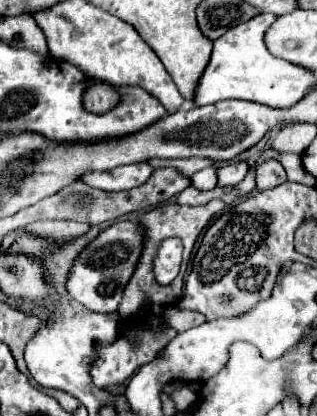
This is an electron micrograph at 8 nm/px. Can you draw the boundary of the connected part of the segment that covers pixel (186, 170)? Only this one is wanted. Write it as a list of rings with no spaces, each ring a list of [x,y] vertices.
[[[185,158],[185,160],[149,160],[149,164],[153,168],[165,168],[165,166],[175,166],[179,168],[183,174],[187,176],[193,176],[195,172],[207,168],[207,166],[213,166],[211,160],[203,160],[203,158]]]

